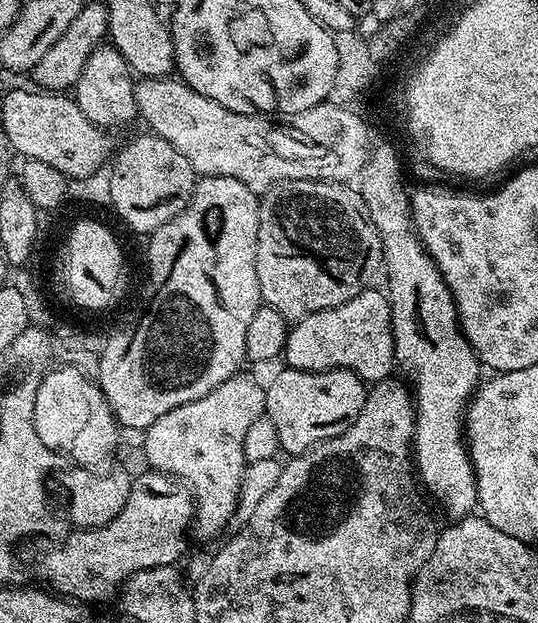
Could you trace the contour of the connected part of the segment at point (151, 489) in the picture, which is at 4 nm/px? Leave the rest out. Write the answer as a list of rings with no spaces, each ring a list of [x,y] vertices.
[[[147,472],[133,480],[130,499],[113,521],[98,529],[73,528],[61,545],[41,555],[36,569],[53,594],[77,603],[108,601],[138,571],[177,564],[194,521],[192,494],[189,486],[167,473]]]

